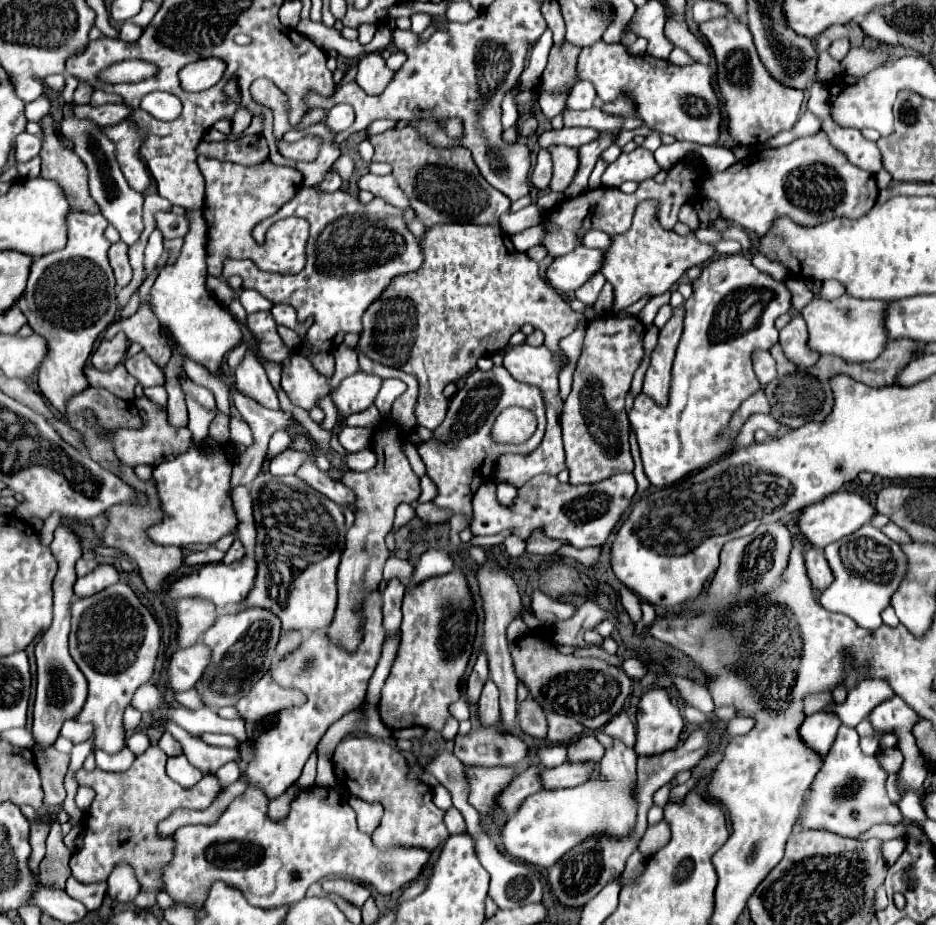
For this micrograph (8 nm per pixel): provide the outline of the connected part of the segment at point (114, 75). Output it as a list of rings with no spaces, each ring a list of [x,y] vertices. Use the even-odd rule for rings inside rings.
[[[126,60],[126,62],[118,62],[118,64],[102,70],[100,78],[104,82],[118,84],[118,82],[140,82],[154,74],[156,74],[156,68],[152,64],[142,62],[142,60]]]

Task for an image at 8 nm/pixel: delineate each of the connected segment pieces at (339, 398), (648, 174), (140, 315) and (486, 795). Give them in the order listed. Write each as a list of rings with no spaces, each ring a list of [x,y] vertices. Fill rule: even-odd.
[[[358,370],[356,374],[342,380],[342,384],[330,394],[338,412],[348,416],[358,412],[358,408],[368,408],[374,404],[382,386],[382,378]]]
[[[638,146],[634,152],[626,154],[612,162],[606,172],[602,174],[602,186],[620,186],[626,180],[644,182],[646,178],[654,178],[660,172],[658,162],[654,160],[654,154],[642,146]]]
[[[150,296],[144,298],[136,314],[112,322],[110,328],[104,332],[104,340],[110,340],[118,332],[124,332],[132,342],[138,342],[158,366],[166,366],[166,360],[170,360],[172,356],[168,342],[162,338],[162,326],[158,324],[154,312],[150,312]]]
[[[494,766],[494,768],[464,768],[468,782],[468,802],[480,812],[480,816],[492,816],[498,810],[498,794],[520,774],[520,768]]]

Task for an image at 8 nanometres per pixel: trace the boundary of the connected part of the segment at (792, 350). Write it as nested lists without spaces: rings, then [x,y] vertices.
[[[802,316],[792,318],[792,322],[780,330],[780,344],[784,348],[786,358],[802,368],[810,368],[818,362],[818,352],[808,348],[808,330],[806,330],[806,322]]]

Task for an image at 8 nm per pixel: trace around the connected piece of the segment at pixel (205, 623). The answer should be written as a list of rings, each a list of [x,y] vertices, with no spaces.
[[[182,598],[176,602],[176,620],[180,624],[178,630],[178,646],[186,648],[200,640],[200,636],[214,624],[218,612],[210,600],[202,598]]]

